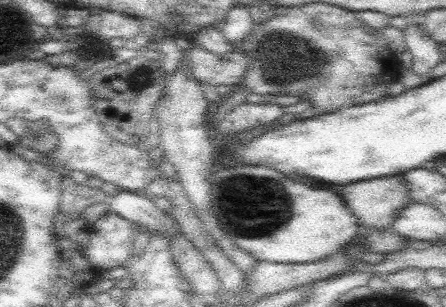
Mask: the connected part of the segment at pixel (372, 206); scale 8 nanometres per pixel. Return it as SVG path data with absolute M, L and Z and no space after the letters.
M401 173L381 176L377 179L360 180L356 184L346 184L342 186L341 195L359 219L360 227L366 230L384 230L392 227L398 213L412 203L410 189L406 187L406 181Z

